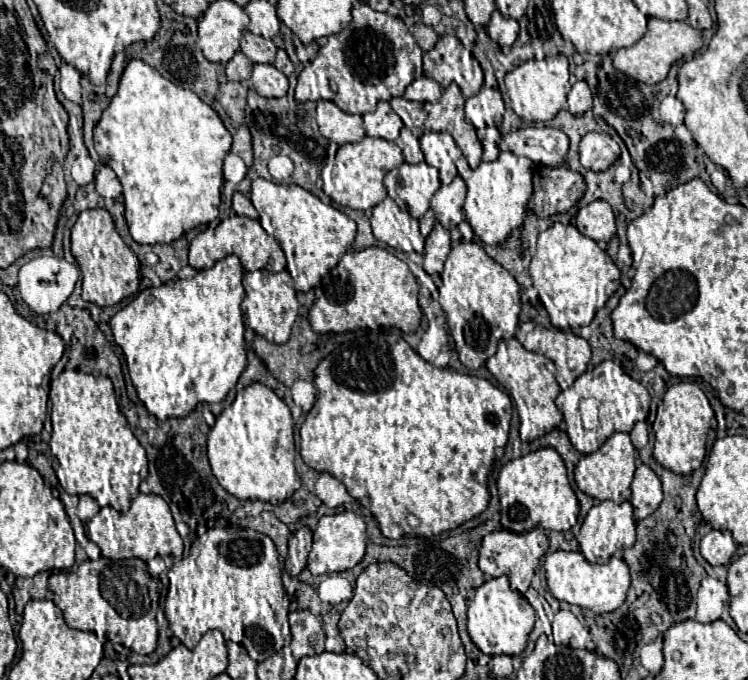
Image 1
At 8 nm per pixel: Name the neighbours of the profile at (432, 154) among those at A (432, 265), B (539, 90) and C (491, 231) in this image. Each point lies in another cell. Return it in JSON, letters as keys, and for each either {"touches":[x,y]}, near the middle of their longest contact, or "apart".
{"A":"apart","B":"apart","C":{"touches":[456,166]}}

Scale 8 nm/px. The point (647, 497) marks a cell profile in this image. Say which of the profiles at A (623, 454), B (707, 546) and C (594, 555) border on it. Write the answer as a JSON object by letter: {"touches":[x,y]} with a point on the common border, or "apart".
{"A":{"touches":[632,479]},"B":"apart","C":{"touches":[632,510]}}

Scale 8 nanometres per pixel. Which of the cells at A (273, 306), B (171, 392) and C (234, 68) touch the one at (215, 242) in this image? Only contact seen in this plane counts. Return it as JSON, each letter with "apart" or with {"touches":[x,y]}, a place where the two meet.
{"A":{"touches":[264,268]},"B":{"touches":[223,258]},"C":"apart"}

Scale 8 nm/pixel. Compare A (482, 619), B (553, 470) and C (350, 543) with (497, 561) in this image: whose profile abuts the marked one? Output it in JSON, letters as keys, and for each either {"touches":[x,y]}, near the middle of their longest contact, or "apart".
{"A":{"touches":[508,582]},"B":{"touches":[525,530]},"C":"apart"}

